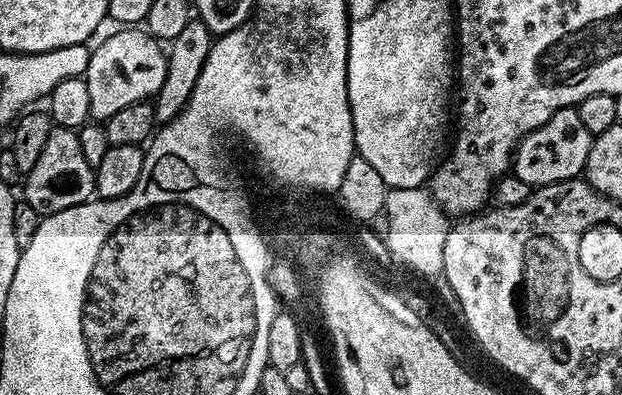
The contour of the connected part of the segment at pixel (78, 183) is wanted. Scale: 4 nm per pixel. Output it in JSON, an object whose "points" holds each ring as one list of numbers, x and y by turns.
{"points":[[52,126,50,136,46,136,42,152,38,152,38,160,34,160,27,167,26,177,22,182,23,190,23,201,28,202,30,208,34,208,41,216,74,208,89,201,96,194,96,171,82,152,77,131,67,130,65,126]]}

